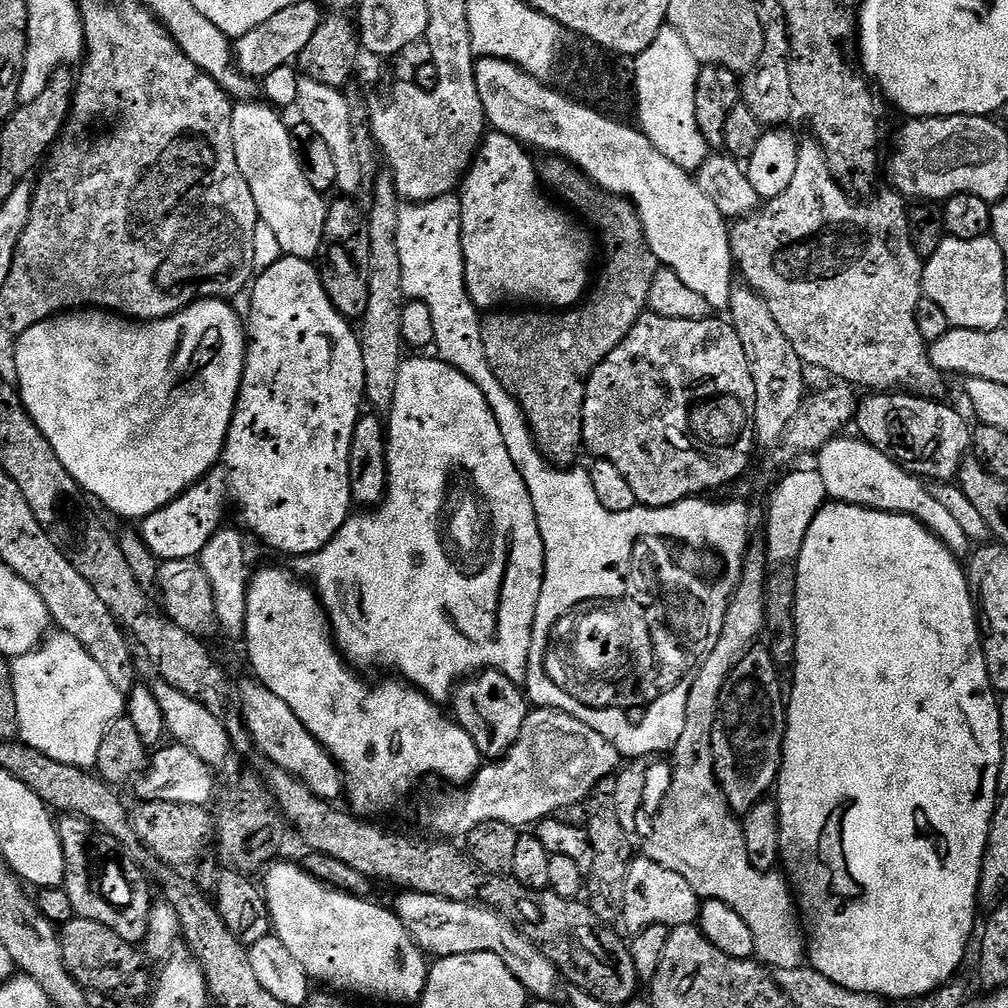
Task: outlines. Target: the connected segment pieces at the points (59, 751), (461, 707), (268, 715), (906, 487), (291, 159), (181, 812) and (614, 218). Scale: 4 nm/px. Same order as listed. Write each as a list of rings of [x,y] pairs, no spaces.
[[[63,631],[49,635],[32,652],[15,657],[11,666],[14,702],[18,706],[16,721],[20,727],[19,739],[34,746],[34,750],[42,750],[42,754],[54,762],[85,770],[95,769],[102,734],[106,734],[108,727],[125,715],[126,696],[110,682],[109,676],[94,662],[87,650]]]
[[[485,670],[456,685],[450,697],[451,715],[457,724],[474,738],[481,757],[488,762],[499,762],[507,756],[514,742],[522,734],[522,726],[530,711],[525,689],[506,674]]]
[[[251,682],[238,688],[238,712],[243,717],[245,727],[248,728],[257,750],[267,758],[271,764],[277,764],[294,778],[302,781],[309,790],[319,798],[329,802],[336,802],[345,791],[346,785],[340,770],[340,765],[332,759],[310,730],[298,722],[294,710],[278,698],[278,694],[270,694],[266,686],[259,682]]]
[[[844,434],[823,444],[815,460],[815,471],[819,472],[826,485],[829,501],[853,504],[879,512],[903,512],[905,516],[912,516],[922,522],[922,526],[929,528],[958,558],[969,555],[968,535],[949,514],[946,506],[942,506],[942,502],[934,498],[931,487],[921,477],[907,472],[904,465],[887,456],[882,450],[859,438],[851,440],[848,434]]]
[[[240,102],[232,110],[232,137],[234,158],[238,158],[238,170],[254,194],[254,206],[260,215],[260,223],[270,226],[278,237],[278,246],[285,256],[315,261],[320,255],[328,204],[325,197],[302,175],[302,166],[294,155],[292,133],[289,125],[275,107],[261,102]]]
[[[146,800],[137,805],[137,808],[133,807],[130,812],[132,829],[137,841],[141,845],[145,844],[160,859],[161,865],[177,870],[183,869],[183,864],[195,865],[201,859],[199,856],[203,854],[204,847],[213,843],[214,816],[213,813],[212,816],[208,813],[207,807],[174,802],[163,804],[157,800]]]
[[[553,155],[541,160],[544,160],[538,164],[541,185],[545,189],[553,188],[565,200],[565,205],[573,204],[596,227],[596,232],[600,235],[600,244],[604,247],[604,265],[600,268],[600,281],[597,284],[595,281],[594,287],[585,295],[579,306],[561,312],[492,310],[481,319],[480,329],[482,346],[486,350],[486,362],[490,362],[494,378],[498,378],[498,382],[502,382],[502,386],[519,402],[528,425],[532,427],[536,449],[553,466],[572,466],[579,461],[576,459],[584,448],[582,406],[586,398],[588,375],[608,357],[614,346],[622,342],[622,338],[626,338],[626,334],[630,334],[634,322],[638,322],[638,318],[649,311],[650,286],[654,282],[654,274],[662,265],[646,242],[640,215],[636,213],[636,205],[631,200],[617,198],[611,194],[602,198],[600,189],[569,160],[561,160],[559,156]]]

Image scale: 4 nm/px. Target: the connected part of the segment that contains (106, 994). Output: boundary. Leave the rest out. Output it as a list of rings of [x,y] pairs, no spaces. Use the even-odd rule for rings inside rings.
[[[73,918],[63,925],[59,933],[66,970],[85,990],[101,992],[101,997],[104,998],[120,1000],[139,1001],[140,996],[149,995],[150,980],[148,984],[148,972],[144,969],[145,957],[136,953],[137,945],[127,944],[125,940],[118,938],[118,934],[114,934],[114,930],[98,922],[79,918]]]

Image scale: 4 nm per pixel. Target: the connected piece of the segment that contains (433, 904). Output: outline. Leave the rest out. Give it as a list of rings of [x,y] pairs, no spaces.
[[[407,890],[399,893],[394,911],[402,926],[414,938],[417,946],[429,957],[453,956],[454,954],[498,954],[502,962],[506,962],[506,970],[522,982],[529,997],[548,1000],[562,985],[560,971],[546,958],[546,954],[534,942],[530,942],[520,932],[513,921],[497,914],[493,908],[482,904],[454,902],[446,898],[438,898],[421,892]]]

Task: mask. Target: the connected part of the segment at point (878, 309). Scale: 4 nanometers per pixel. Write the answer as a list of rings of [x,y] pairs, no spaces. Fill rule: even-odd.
[[[808,138],[808,141],[800,144],[798,170],[794,170],[794,178],[790,178],[790,186],[786,186],[786,190],[782,190],[782,194],[767,201],[752,215],[737,219],[731,225],[732,259],[739,275],[740,272],[744,275],[745,282],[743,283],[764,297],[766,306],[770,308],[770,314],[774,316],[782,334],[789,340],[798,358],[809,369],[821,368],[822,371],[829,372],[837,381],[851,384],[860,390],[868,388],[864,390],[875,390],[880,394],[887,393],[889,390],[907,390],[917,396],[943,401],[947,397],[944,395],[948,392],[947,386],[944,385],[945,377],[932,365],[932,359],[928,357],[929,345],[922,338],[922,334],[918,334],[916,315],[918,314],[918,302],[924,296],[925,261],[918,254],[912,241],[910,208],[904,205],[907,204],[905,197],[895,190],[887,191],[877,191],[867,202],[857,202],[840,187],[840,182],[830,174],[830,166],[824,157],[823,148],[816,143],[815,139]]]

